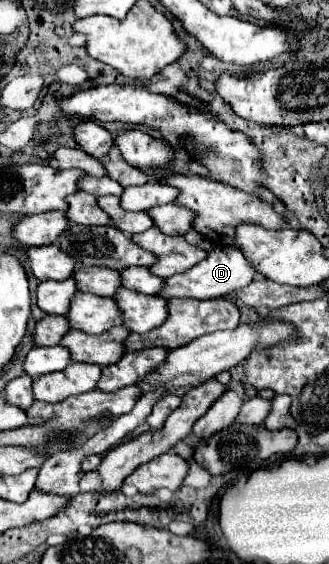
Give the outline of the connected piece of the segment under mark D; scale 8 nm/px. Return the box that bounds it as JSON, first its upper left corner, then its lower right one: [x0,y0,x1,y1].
[159,246,257,300]

